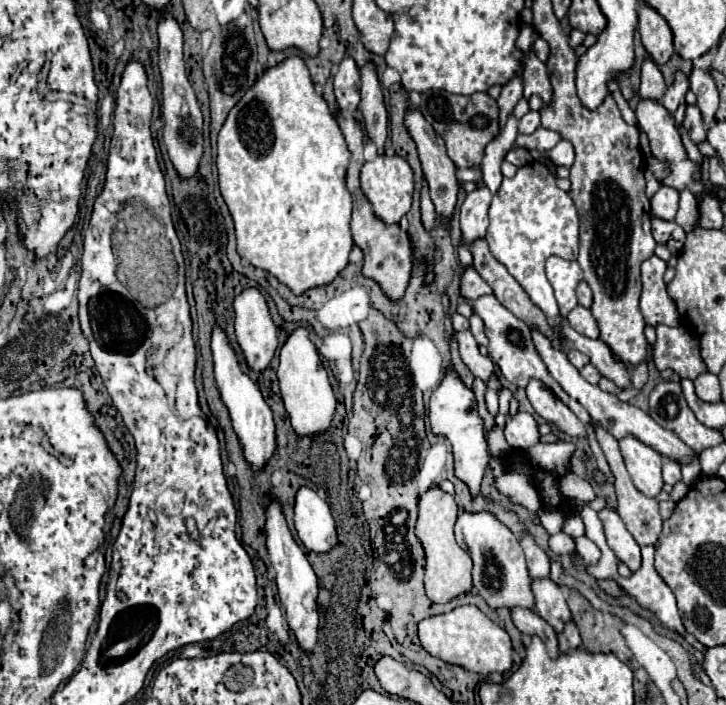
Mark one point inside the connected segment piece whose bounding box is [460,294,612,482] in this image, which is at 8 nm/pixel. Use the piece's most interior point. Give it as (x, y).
(511, 347)

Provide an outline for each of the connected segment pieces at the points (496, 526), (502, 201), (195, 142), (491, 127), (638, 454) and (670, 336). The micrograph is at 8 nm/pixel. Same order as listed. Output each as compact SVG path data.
M458 512L458 520L454 524L456 542L460 548L468 552L474 562L472 582L478 594L492 608L534 608L534 596L530 590L530 576L526 570L524 552L520 548L520 540L490 512Z
M538 162L518 168L514 178L504 178L502 186L492 198L490 226L486 234L492 256L502 262L518 284L528 292L532 302L542 308L552 324L556 336L562 316L552 292L552 286L544 274L544 262L552 255L565 260L578 258L578 214L572 198L556 186L556 178L550 170Z
M164 14L158 22L158 38L160 38L160 76L162 76L162 118L164 118L164 144L168 150L168 156L178 170L182 178L190 178L198 170L198 162L202 158L202 112L196 102L194 90L188 82L184 58L182 58L182 30L180 24L172 14Z
M428 90L422 94L422 100L418 104L424 118L434 126L436 132L446 142L446 150L450 160L458 168L474 168L482 160L484 146L496 138L500 132L498 124L498 104L494 98L488 96L488 92L476 92L470 96L458 96L444 90Z
M626 436L624 440L620 440L620 450L634 486L644 496L656 498L664 486L660 472L662 456L646 444L640 444L634 436Z
M660 324L656 328L654 344L654 364L658 370L672 368L680 378L696 380L706 372L706 364L700 358L700 346L696 334L690 334L686 328L670 328Z

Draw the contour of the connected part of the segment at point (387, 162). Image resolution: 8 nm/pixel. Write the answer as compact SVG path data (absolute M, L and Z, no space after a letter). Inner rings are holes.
M376 156L372 162L364 162L362 172L360 172L360 186L368 202L372 204L376 216L380 216L386 224L396 224L400 218L410 210L412 204L412 194L414 194L414 176L410 164L398 156Z

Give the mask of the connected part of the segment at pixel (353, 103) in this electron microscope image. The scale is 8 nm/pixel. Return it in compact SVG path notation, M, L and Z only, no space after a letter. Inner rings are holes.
M346 56L338 64L338 72L334 76L334 94L338 108L344 112L354 112L360 102L360 68L354 58Z

